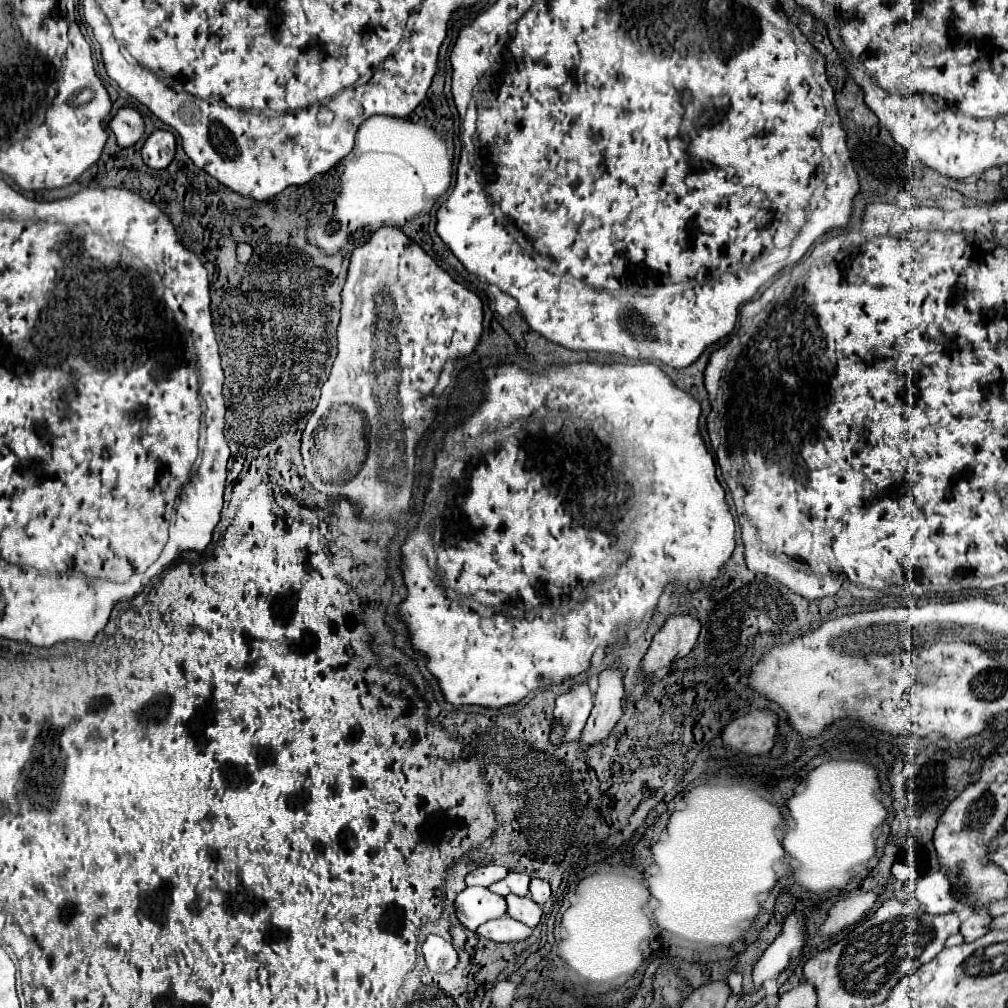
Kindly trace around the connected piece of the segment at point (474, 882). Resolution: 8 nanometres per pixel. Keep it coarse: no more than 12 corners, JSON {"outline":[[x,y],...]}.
{"outline":[[497,864],[479,866],[467,874],[467,886],[489,886],[509,870]]}

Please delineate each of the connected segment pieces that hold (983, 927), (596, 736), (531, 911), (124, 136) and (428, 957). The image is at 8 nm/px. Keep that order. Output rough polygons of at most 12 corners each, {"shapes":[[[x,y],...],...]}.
{"shapes":[[[973,914],[961,924],[965,942],[989,932],[993,918]],[[603,670],[581,732],[583,750],[601,744],[623,716],[621,672]],[[509,894],[507,914],[529,928],[541,920],[541,908],[529,896]],[[121,108],[109,128],[121,148],[143,138],[143,118],[133,108]],[[429,934],[423,956],[433,972],[447,972],[457,964],[449,940]]]}

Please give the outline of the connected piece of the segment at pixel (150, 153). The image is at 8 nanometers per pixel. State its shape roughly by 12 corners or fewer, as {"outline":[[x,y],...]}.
{"outline":[[155,130],[141,154],[149,168],[167,168],[175,156],[175,136]]}

